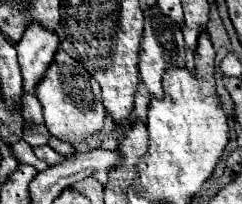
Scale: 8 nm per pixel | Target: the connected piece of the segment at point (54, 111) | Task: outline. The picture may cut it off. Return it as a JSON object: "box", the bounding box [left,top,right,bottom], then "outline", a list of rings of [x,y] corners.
{"box":[36,50,104,146],"outline":[[[64,50],[56,52],[48,72],[36,88],[36,98],[44,106],[44,126],[56,140],[78,146],[84,140],[98,136],[104,126],[104,106],[98,82],[76,60],[64,54]]]}

